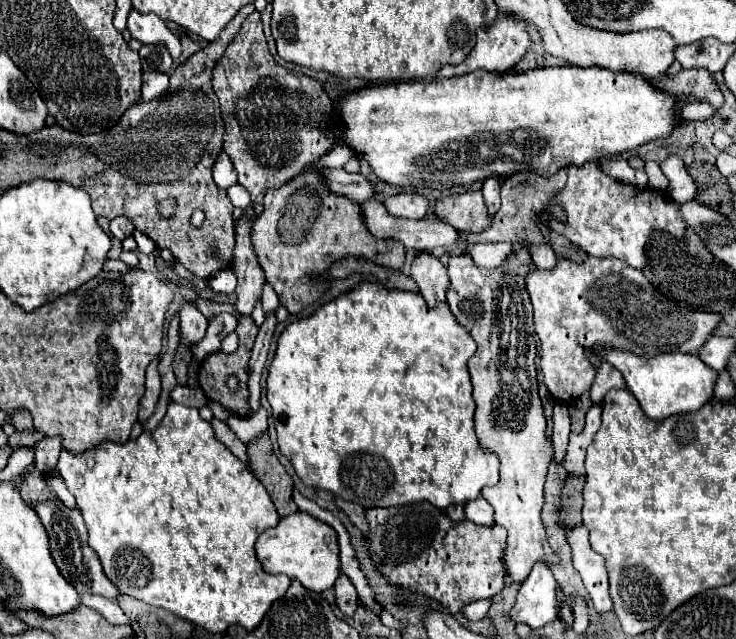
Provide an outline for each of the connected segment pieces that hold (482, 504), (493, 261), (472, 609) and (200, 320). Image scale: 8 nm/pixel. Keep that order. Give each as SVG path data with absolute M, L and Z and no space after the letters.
M481 495L475 501L469 501L465 505L465 515L475 525L483 525L483 527L495 525L495 517L493 517L493 511L491 511L491 505Z
M506 242L500 243L475 243L467 247L467 253L473 257L475 265L489 269L489 265L501 265L513 247Z
M483 599L483 601L475 601L475 603L467 603L467 607L463 607L463 617L467 621L479 621L483 617L487 617L487 611L491 607L491 599Z
M185 305L179 313L179 337L185 347L191 347L203 339L207 331L207 319L195 305Z

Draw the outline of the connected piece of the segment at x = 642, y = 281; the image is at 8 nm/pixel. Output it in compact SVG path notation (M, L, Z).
M587 257L583 263L561 259L553 271L541 271L537 267L527 275L527 291L535 309L535 333L541 339L541 371L549 393L563 403L577 399L595 379L595 367L591 363L591 349L611 343L617 349L633 351L635 355L663 355L663 353L697 353L699 347L711 337L719 323L717 313L691 311L675 305L667 297L655 291L639 269L627 267L619 259Z

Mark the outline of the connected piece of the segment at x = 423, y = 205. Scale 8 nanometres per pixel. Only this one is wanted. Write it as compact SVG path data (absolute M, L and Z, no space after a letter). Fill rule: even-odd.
M397 193L391 195L383 201L385 209L393 217L403 217L403 219L425 219L429 213L429 203L423 195L417 193Z

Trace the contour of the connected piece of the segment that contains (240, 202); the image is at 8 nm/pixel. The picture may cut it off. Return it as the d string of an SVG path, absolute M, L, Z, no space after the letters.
M239 184L233 185L227 189L227 197L231 199L234 207L245 210L251 205L251 198L248 191Z

